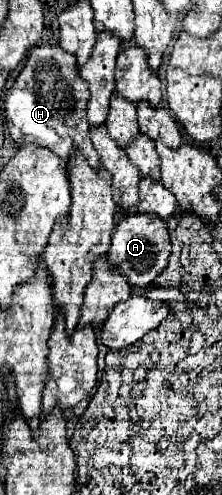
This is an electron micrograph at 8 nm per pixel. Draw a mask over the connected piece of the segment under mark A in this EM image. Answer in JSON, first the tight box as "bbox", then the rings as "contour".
{"bbox":[107,215,171,287],"contour":[[[125,215],[111,235],[111,247],[107,253],[109,265],[121,271],[125,279],[129,279],[131,287],[149,287],[153,279],[167,267],[167,259],[171,253],[171,241],[167,223],[157,219],[157,215]]]}

